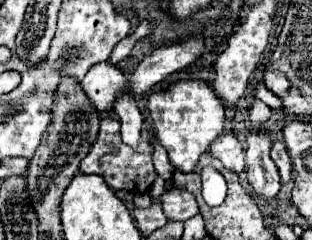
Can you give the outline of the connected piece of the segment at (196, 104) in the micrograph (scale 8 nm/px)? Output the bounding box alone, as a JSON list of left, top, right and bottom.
[148,78,224,172]

